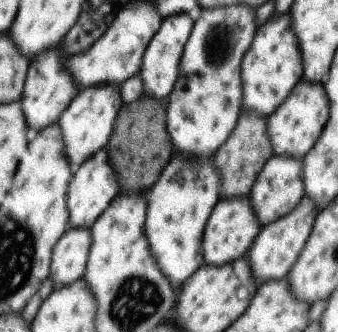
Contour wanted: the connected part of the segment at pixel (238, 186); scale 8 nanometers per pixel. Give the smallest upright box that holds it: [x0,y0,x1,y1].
[213,112,273,199]

